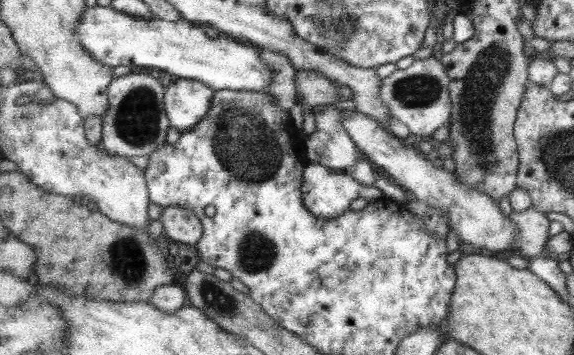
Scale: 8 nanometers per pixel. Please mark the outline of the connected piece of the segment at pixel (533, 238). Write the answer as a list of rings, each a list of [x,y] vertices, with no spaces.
[[[533,207],[527,208],[521,213],[511,211],[509,220],[515,224],[516,238],[514,249],[516,254],[524,258],[537,257],[542,255],[546,249],[548,240],[547,230],[549,221],[548,213],[543,214]]]

